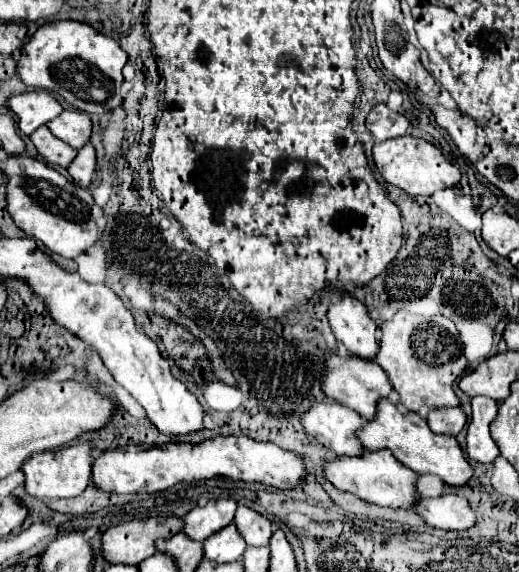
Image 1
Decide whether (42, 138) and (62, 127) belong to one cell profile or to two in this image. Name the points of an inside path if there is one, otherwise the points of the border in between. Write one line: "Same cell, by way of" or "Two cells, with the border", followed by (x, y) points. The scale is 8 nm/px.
Two cells, with the border (47, 125), (55, 137), (58, 137), (62, 142), (66, 142), (68, 146), (75, 148), (77, 151)

